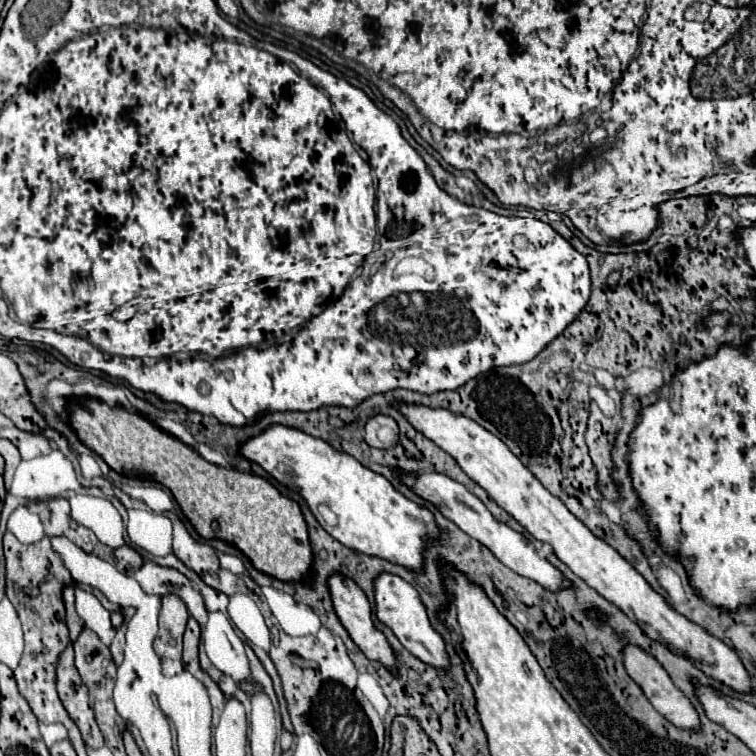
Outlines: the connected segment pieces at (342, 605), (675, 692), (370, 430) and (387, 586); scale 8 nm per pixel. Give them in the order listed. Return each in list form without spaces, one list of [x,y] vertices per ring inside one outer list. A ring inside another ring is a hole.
[[[333,575],[329,579],[329,589],[331,589],[331,599],[333,599],[333,605],[335,605],[335,613],[339,617],[339,621],[343,623],[343,627],[349,631],[351,639],[357,643],[357,647],[365,653],[365,657],[369,657],[371,661],[377,661],[381,663],[383,667],[387,667],[391,673],[397,671],[397,661],[395,661],[395,653],[391,649],[391,645],[387,643],[385,635],[373,625],[373,619],[371,619],[371,605],[365,597],[365,593],[357,587],[355,581],[349,581],[347,577],[341,577],[341,575]]]
[[[627,647],[625,649],[625,669],[627,673],[641,685],[645,697],[651,701],[651,705],[667,719],[671,721],[677,729],[689,729],[689,731],[701,731],[701,721],[699,721],[699,713],[695,711],[695,707],[691,705],[691,701],[673,685],[673,681],[669,679],[667,671],[653,659],[649,657],[643,649],[637,647]]]
[[[377,415],[367,421],[365,443],[369,447],[391,449],[397,445],[397,441],[399,441],[399,427],[397,427],[395,419],[391,419],[387,415]]]
[[[381,573],[381,577],[377,577],[377,585],[375,585],[375,605],[377,605],[379,621],[391,627],[391,631],[397,635],[397,639],[401,641],[401,645],[409,653],[413,653],[417,659],[421,659],[423,663],[427,663],[435,669],[449,667],[449,655],[445,651],[445,641],[431,627],[431,621],[427,617],[427,609],[425,609],[421,597],[413,585],[409,585],[407,581],[403,581],[397,575]]]

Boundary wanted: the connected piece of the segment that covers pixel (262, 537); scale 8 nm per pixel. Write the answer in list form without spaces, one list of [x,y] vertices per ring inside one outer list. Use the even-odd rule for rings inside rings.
[[[79,399],[79,403],[71,403],[69,423],[75,427],[79,439],[87,447],[91,447],[97,455],[101,455],[113,471],[123,475],[149,477],[165,485],[173,493],[179,507],[183,509],[183,515],[191,521],[191,525],[203,539],[221,539],[225,543],[235,545],[257,571],[275,577],[279,581],[299,581],[299,583],[309,581],[313,573],[313,549],[309,543],[307,523],[303,519],[301,507],[293,499],[283,497],[267,479],[237,469],[211,465],[197,451],[193,451],[179,439],[171,437],[169,433],[161,431],[149,419],[129,413],[123,407],[109,407],[97,399]],[[213,521],[219,525],[219,529],[213,529]]]

